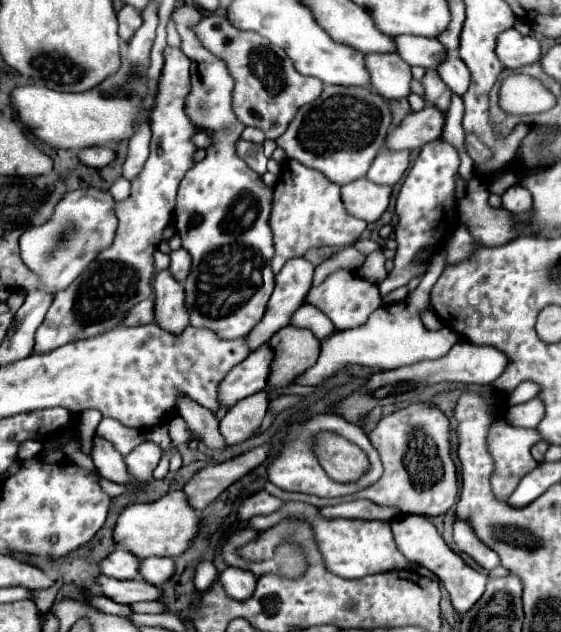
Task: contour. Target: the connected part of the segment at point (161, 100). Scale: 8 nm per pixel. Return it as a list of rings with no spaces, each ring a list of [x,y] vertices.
[[[166,47],[164,49],[164,69],[162,69],[162,77],[158,83],[158,95],[156,95],[156,103],[154,103],[154,109],[150,115],[150,123],[152,123],[150,125],[152,127],[150,157],[148,157],[142,173],[132,181],[132,195],[126,201],[116,203],[118,229],[116,229],[114,243],[108,249],[100,251],[100,255],[88,265],[88,269],[80,277],[74,279],[74,283],[70,287],[56,293],[54,303],[50,305],[44,323],[36,331],[34,353],[48,353],[48,351],[54,351],[56,347],[70,343],[70,341],[88,339],[88,337],[96,337],[100,333],[106,333],[106,331],[122,325],[126,313],[136,303],[140,303],[152,295],[150,279],[154,275],[154,251],[158,249],[158,245],[162,241],[162,233],[164,233],[166,225],[170,225],[174,221],[172,213],[174,213],[174,199],[176,199],[178,185],[180,185],[182,177],[186,175],[186,171],[194,167],[196,145],[192,143],[192,137],[200,129],[190,121],[190,117],[184,111],[188,93],[190,93],[190,59],[180,49]]]

